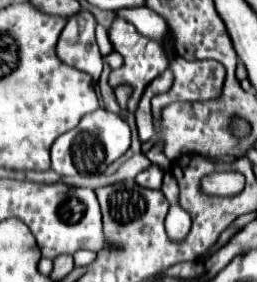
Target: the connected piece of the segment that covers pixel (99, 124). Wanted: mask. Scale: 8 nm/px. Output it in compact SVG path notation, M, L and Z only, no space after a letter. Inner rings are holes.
M97 108L95 112L89 112L83 116L77 128L71 132L65 132L55 140L51 146L51 168L59 176L87 176L87 174L101 174L109 164L113 164L117 158L121 158L131 144L131 132L129 124L115 112L109 112L105 108Z

